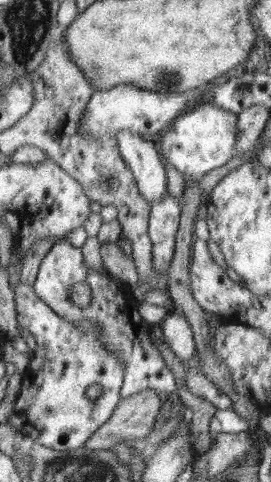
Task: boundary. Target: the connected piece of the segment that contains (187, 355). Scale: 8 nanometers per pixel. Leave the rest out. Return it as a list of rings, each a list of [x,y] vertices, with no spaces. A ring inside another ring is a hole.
[[[181,311],[169,313],[160,325],[165,344],[175,352],[181,362],[189,362],[195,357],[193,330]]]

